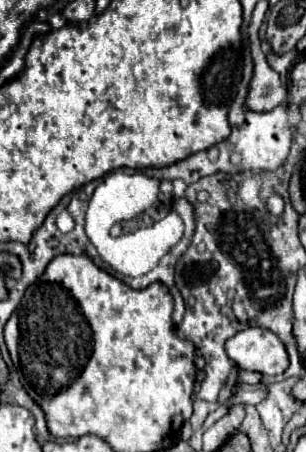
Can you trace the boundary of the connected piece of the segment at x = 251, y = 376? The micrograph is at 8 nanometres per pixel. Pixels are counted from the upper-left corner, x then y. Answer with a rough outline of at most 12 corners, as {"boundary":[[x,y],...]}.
{"boundary":[[240,370],[233,385],[232,394],[237,392],[238,383],[257,384],[262,375]]}

